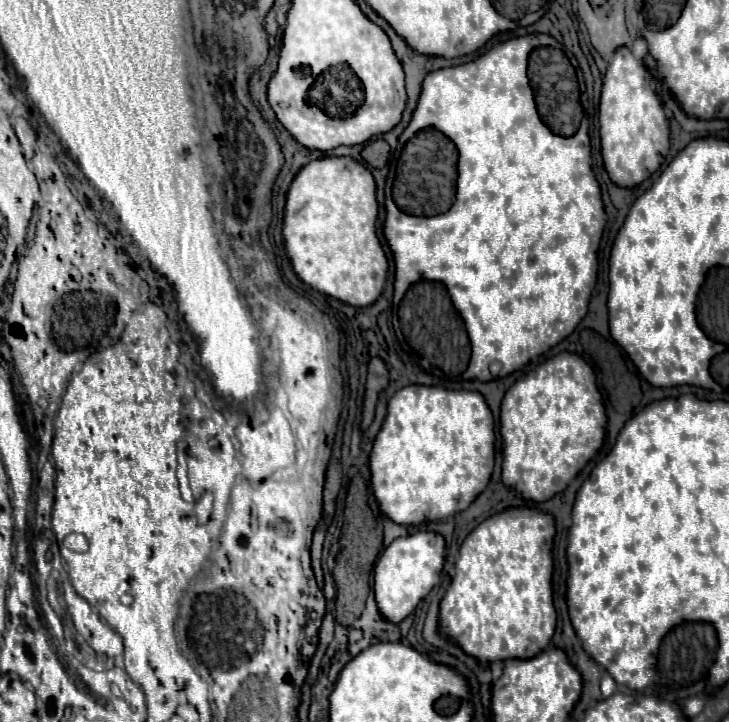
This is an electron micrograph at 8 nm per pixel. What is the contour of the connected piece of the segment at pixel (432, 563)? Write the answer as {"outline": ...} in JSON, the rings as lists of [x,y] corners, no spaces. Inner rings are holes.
{"outline":[[[416,532],[406,538],[396,538],[378,558],[374,568],[374,598],[376,606],[388,622],[402,622],[414,612],[418,602],[438,584],[444,566],[444,538],[434,532]]]}

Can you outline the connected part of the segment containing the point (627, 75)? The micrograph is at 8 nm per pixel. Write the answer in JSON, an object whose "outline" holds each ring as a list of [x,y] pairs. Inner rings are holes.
{"outline":[[[628,48],[616,50],[600,94],[600,146],[610,180],[620,188],[634,188],[654,174],[670,148],[670,130],[662,104],[650,88],[650,78],[640,60]],[[656,146],[656,152],[654,152]]]}

